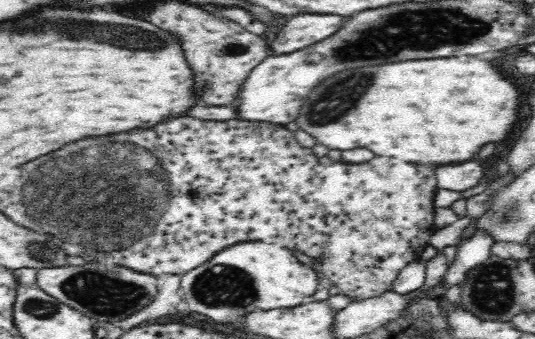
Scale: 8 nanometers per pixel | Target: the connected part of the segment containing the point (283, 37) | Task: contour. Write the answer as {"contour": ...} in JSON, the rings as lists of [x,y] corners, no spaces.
{"contour":[[[294,16],[288,20],[270,42],[272,54],[288,54],[296,52],[304,46],[320,42],[334,34],[342,24],[340,16]]]}

